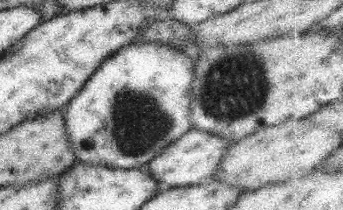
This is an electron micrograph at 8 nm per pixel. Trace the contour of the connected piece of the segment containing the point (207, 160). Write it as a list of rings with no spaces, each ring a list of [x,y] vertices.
[[[190,129],[182,137],[166,146],[157,156],[147,161],[144,168],[162,188],[186,187],[202,183],[212,178],[229,143],[230,141],[223,137],[218,138],[210,133]]]

